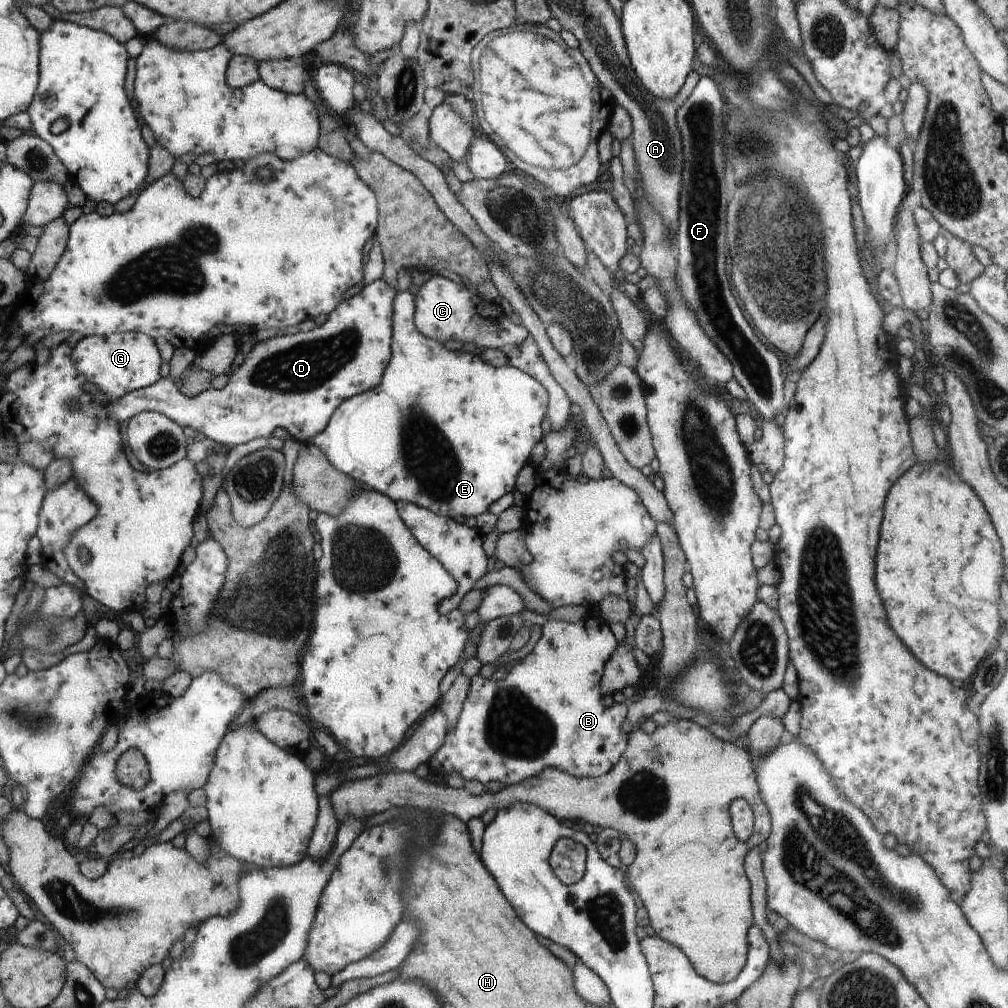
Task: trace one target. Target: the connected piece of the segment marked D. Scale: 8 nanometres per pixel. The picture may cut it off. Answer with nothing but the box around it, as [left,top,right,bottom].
[104,279,397,448]

